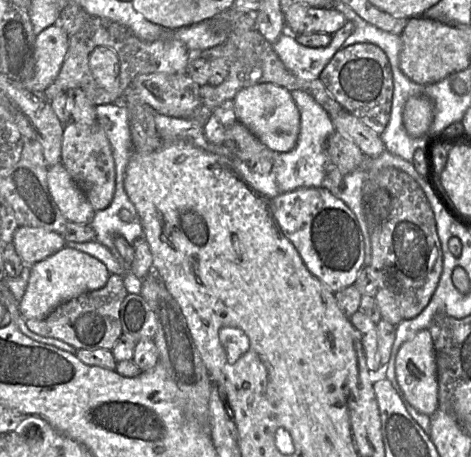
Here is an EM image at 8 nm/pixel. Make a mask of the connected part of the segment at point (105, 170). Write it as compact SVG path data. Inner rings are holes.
M71 120L64 125L61 162L96 212L110 205L116 184L115 162L110 142L98 121L85 125Z

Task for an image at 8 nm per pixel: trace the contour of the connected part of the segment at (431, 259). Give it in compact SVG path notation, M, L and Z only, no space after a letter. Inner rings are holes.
M383 168L376 173L369 173L369 174L370 177L367 179L363 187L363 203L364 203L367 229L371 244L370 267L374 271L374 281L378 287L378 290L386 291L390 295L390 297L394 300L402 319L403 320L411 319L420 314L422 310L427 306L438 285L442 273L443 255L442 255L440 240L436 230L436 222L434 214L424 191L421 189L418 183L414 179L412 179L407 173L396 168Z

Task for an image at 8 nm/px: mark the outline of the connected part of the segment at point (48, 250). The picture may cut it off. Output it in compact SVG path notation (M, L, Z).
M29 226L18 227L14 232L13 243L25 265L34 265L67 244L62 235L56 232Z

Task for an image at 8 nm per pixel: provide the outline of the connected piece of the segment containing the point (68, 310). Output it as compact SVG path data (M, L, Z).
M111 274L104 287L60 304L44 319L25 319L25 323L35 334L59 339L76 350L112 350L123 334L120 309L127 295L123 277Z

